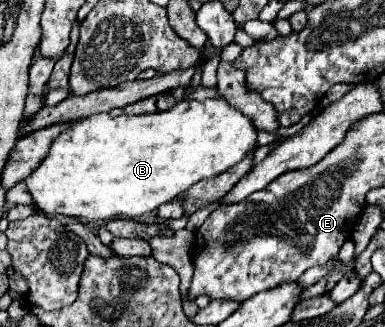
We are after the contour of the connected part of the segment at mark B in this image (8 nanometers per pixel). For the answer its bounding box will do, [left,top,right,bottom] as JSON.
[26,96,258,222]

